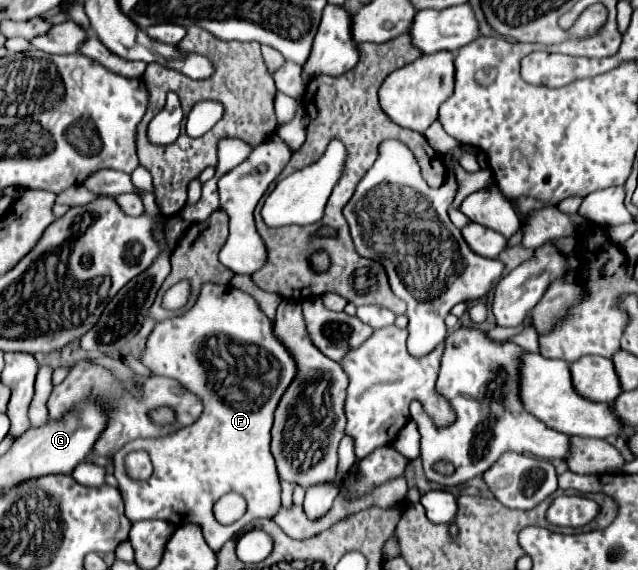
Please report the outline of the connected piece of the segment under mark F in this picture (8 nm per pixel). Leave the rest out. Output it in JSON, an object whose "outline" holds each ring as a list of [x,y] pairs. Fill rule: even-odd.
{"outline":[[[204,284],[200,288],[198,300],[190,310],[180,316],[158,322],[152,334],[148,336],[140,360],[154,374],[174,378],[190,392],[198,394],[204,402],[204,412],[190,426],[178,428],[176,432],[160,438],[128,442],[128,446],[120,448],[114,454],[114,476],[118,480],[118,490],[126,504],[126,516],[134,522],[158,518],[172,522],[174,526],[176,522],[194,522],[202,528],[208,546],[217,552],[224,542],[244,530],[254,518],[272,518],[280,508],[280,482],[274,458],[270,454],[270,428],[274,422],[274,410],[284,390],[290,386],[292,378],[296,378],[296,362],[292,354],[288,354],[288,348],[284,348],[282,342],[276,338],[270,320],[258,308],[256,300],[246,292],[224,284]],[[132,450],[146,450],[152,458],[154,472],[144,482],[128,478],[124,470],[124,456]],[[226,492],[238,492],[248,502],[248,512],[230,526],[222,526],[212,514],[214,502],[220,498],[220,494]]]}

